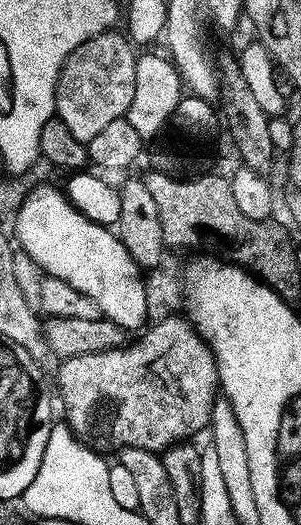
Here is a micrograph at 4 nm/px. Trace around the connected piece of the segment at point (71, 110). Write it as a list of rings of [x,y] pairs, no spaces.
[[[107,31],[80,43],[68,55],[56,83],[55,114],[76,139],[90,142],[104,127],[125,117],[136,90],[135,46],[118,31]]]

